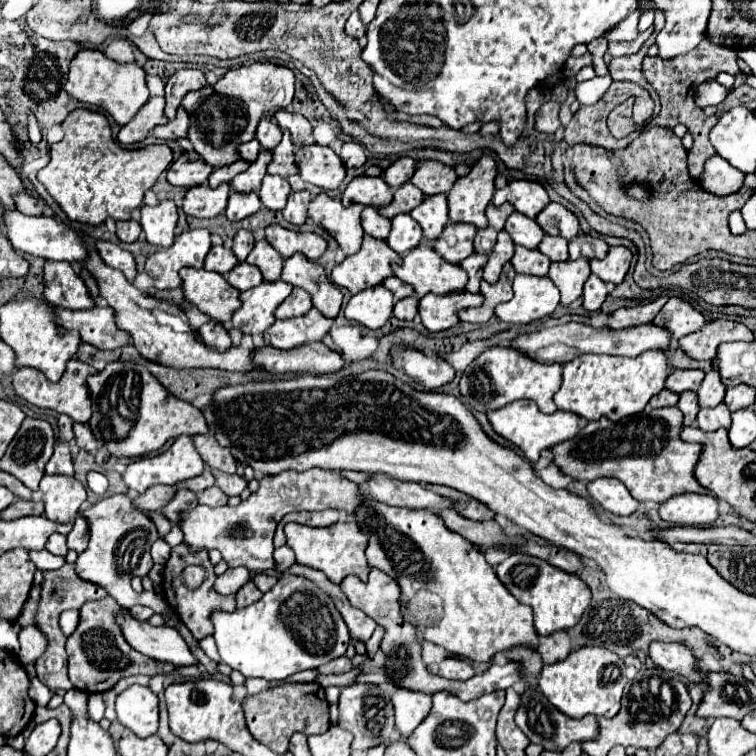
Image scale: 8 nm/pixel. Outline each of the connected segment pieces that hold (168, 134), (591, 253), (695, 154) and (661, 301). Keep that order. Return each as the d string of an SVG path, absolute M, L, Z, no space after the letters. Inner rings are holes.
M178 108L178 114L174 120L170 120L164 126L154 128L154 136L160 140L178 140L178 138L188 136L188 128L190 128L190 118L184 108Z
M578 234L574 240L570 240L570 260L578 260L578 258L602 260L606 252L608 252L608 244L596 236Z
M708 38L702 40L702 44L698 48L694 48L692 52L682 54L682 56L676 56L674 60L664 60L660 56L656 56L656 58L648 56L644 60L644 78L652 84L652 88L660 96L660 104L662 104L662 112L660 112L660 116L654 118L654 124L666 126L666 128L674 128L676 124L684 124L688 128L688 132L693 136L694 142L692 148L688 151L687 160L688 174L694 180L700 176L704 162L714 154L714 148L712 148L709 140L709 132L712 130L712 126L718 122L716 116L708 118L702 112L702 108L696 106L696 102L694 102L694 90L696 90L698 84L716 78L720 72L728 72L728 74L734 74L736 76L740 72L736 60L738 58L736 58L736 52L734 50L730 52L730 48L716 46ZM710 52L716 54L716 66L714 64L710 66Z
M660 296L658 300L648 302L648 304L640 304L640 306L632 306L632 308L620 308L620 310L610 314L610 318L606 322L606 328L622 330L622 328L648 324L648 322L654 320L654 316L666 304L666 300L668 300L668 296Z

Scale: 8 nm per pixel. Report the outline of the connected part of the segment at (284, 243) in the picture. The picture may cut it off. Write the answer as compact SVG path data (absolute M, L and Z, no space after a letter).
M272 224L266 228L266 240L270 246L274 246L284 258L290 258L294 254L306 256L310 262L316 262L322 252L326 250L326 240L310 234L310 232L294 232L286 230L278 224Z

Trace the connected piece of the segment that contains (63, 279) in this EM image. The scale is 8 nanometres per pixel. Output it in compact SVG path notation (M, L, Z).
M44 262L44 298L70 310L86 310L94 306L82 278L66 262Z

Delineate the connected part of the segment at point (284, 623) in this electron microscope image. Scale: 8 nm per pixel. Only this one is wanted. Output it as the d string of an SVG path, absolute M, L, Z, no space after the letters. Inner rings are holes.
M292 574L280 576L274 588L242 610L234 610L232 614L214 612L212 622L222 662L246 678L254 676L270 682L286 680L300 670L312 670L344 656L350 640L332 598L308 578Z

